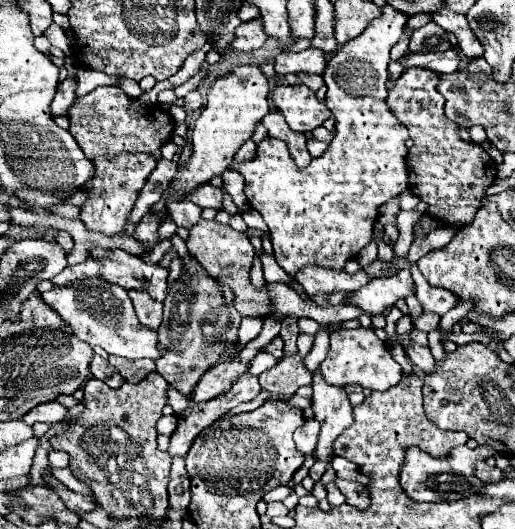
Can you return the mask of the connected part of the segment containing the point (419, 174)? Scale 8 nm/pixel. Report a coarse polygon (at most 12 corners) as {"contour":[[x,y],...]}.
{"contour":[[408,68],[388,106],[410,130],[410,192],[458,228],[496,162],[458,138],[438,74]]}

